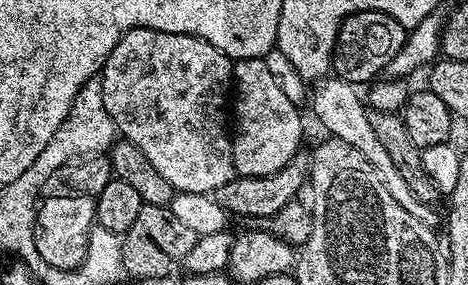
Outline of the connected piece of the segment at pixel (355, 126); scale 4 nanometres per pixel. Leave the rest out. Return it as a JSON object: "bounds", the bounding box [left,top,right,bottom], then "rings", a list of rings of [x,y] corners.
{"bounds":[312,77,437,228],"rings":[[[328,77],[317,82],[315,87],[316,92],[312,95],[312,111],[316,114],[317,121],[328,130],[327,134],[333,139],[346,141],[346,145],[358,149],[358,153],[362,153],[362,157],[366,157],[366,161],[370,161],[370,165],[374,165],[378,177],[382,177],[382,185],[386,185],[386,189],[390,189],[390,197],[394,197],[394,201],[398,201],[398,205],[402,205],[414,217],[421,219],[427,227],[435,228],[437,224],[436,215],[432,212],[433,208],[429,204],[423,203],[410,191],[410,185],[406,185],[402,173],[398,173],[394,160],[390,158],[390,153],[386,153],[382,141],[378,141],[378,136],[375,135],[374,129],[370,125],[369,108],[362,98],[361,92],[360,95],[356,92],[359,91],[357,84],[347,83],[344,79]]]}

